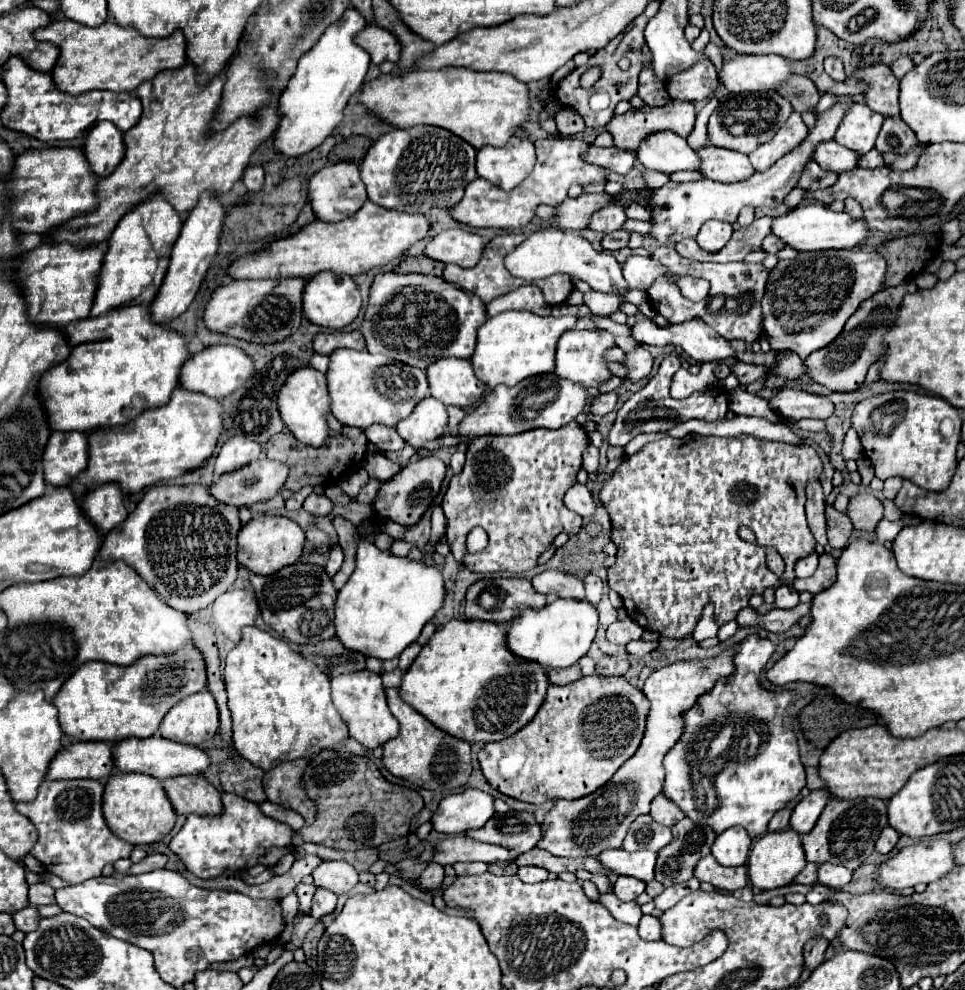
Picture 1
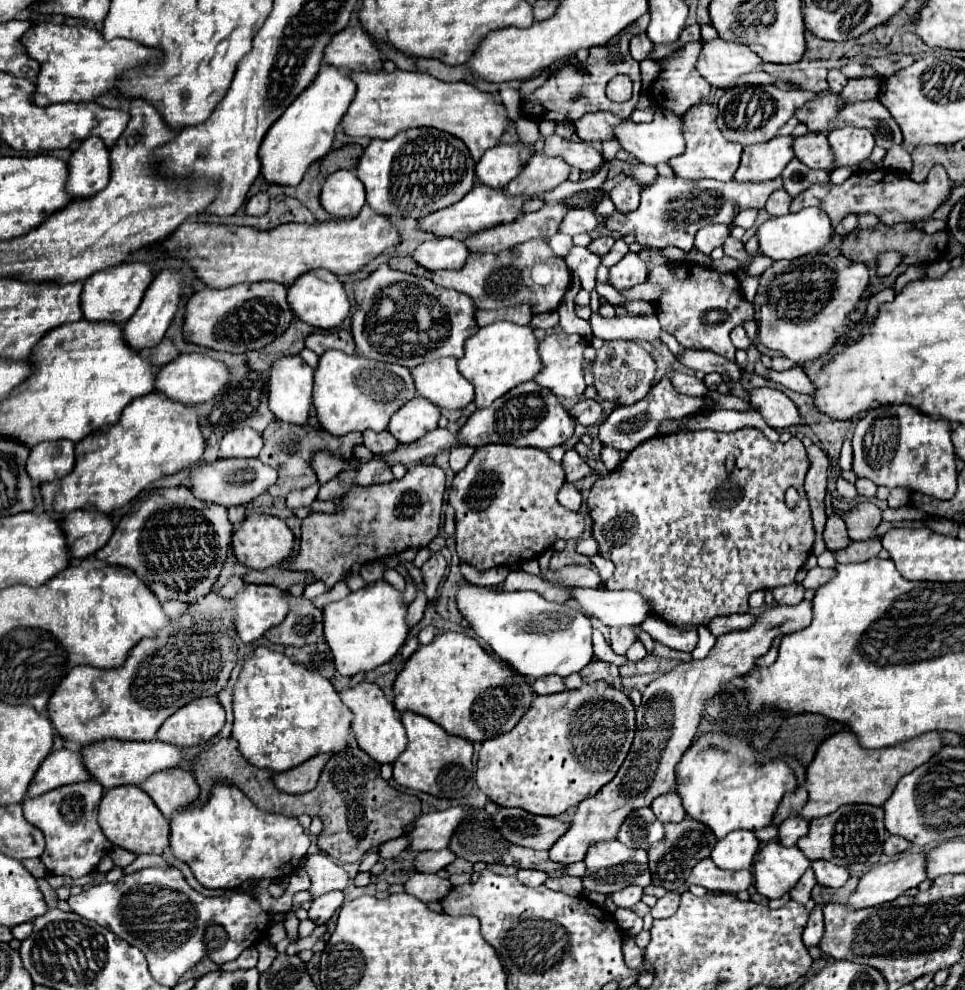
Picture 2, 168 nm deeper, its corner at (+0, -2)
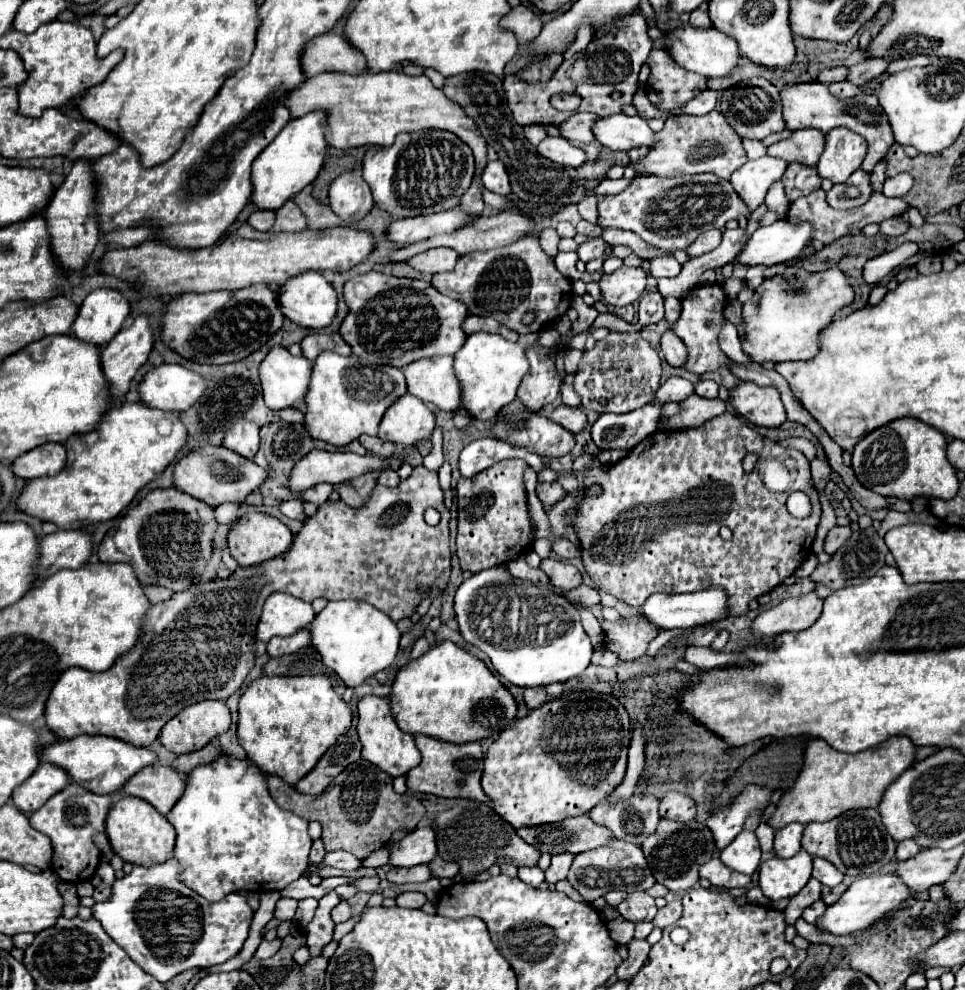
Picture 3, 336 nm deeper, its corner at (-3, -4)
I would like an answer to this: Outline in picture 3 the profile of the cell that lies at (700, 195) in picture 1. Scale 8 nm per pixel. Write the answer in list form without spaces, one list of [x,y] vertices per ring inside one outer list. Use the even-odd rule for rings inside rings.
[[[714,174],[698,176],[636,176],[630,186],[614,196],[598,196],[598,212],[602,228],[620,228],[638,234],[646,244],[668,252],[686,250],[702,232],[724,228],[732,218],[750,216],[750,210],[736,196],[730,182]]]

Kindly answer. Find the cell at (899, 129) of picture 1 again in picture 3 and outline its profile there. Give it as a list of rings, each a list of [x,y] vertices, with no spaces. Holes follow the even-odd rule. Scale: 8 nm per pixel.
[[[808,82],[808,84],[796,84],[796,86],[780,90],[780,98],[782,98],[784,122],[786,122],[788,130],[818,128],[820,132],[828,134],[832,128],[846,126],[846,128],[858,132],[860,136],[864,136],[868,142],[868,154],[866,154],[866,160],[862,162],[860,168],[868,174],[874,170],[876,162],[880,162],[884,158],[884,152],[888,152],[888,148],[894,142],[888,118],[884,116],[882,108],[874,96],[860,94],[860,96],[854,96],[852,100],[836,100],[828,92],[828,86],[818,84],[818,82]]]

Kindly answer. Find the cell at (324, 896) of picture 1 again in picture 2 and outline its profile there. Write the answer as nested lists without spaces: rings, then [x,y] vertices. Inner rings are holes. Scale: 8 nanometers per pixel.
[[[329,892],[329,894],[323,894],[319,896],[317,900],[313,900],[311,908],[309,908],[309,918],[315,922],[315,924],[325,924],[333,914],[335,910],[343,904],[343,892]]]

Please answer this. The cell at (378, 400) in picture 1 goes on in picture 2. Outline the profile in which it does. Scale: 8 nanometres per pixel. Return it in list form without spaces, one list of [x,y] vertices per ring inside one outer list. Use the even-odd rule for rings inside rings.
[[[329,350],[321,356],[315,370],[313,406],[321,426],[335,436],[363,430],[385,430],[389,418],[411,398],[415,398],[415,382],[407,368],[399,364],[387,364],[379,360],[367,360],[361,356],[349,356],[341,350]]]

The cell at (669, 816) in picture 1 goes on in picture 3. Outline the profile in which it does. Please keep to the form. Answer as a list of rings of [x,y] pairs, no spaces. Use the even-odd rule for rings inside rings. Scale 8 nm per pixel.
[[[668,792],[660,800],[660,816],[676,822],[690,822],[696,818],[696,802],[682,792]]]

